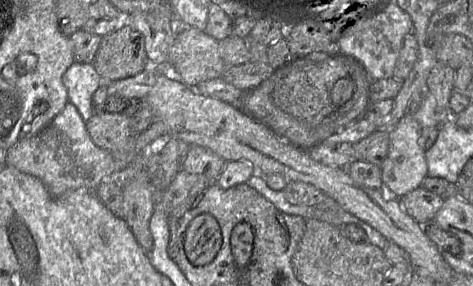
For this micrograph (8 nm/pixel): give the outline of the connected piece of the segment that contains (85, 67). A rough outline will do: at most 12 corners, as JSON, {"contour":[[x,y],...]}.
{"contour":[[74,62],[63,74],[68,101],[86,123],[104,83],[93,63]]}

